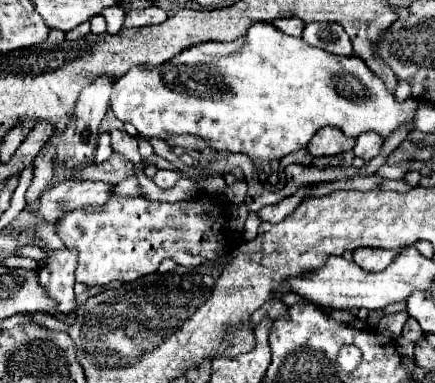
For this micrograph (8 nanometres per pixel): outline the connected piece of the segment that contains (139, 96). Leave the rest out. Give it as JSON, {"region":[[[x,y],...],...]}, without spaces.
{"region":[[[253,24],[245,36],[241,36],[239,40],[233,42],[203,42],[197,44],[193,48],[187,48],[185,52],[177,54],[173,60],[167,60],[165,64],[161,64],[159,68],[145,68],[145,66],[133,66],[125,76],[121,76],[115,84],[113,84],[113,92],[111,92],[111,110],[113,114],[121,120],[121,122],[131,122],[137,132],[143,138],[163,138],[165,132],[175,132],[175,134],[193,134],[197,138],[203,138],[205,142],[209,142],[211,148],[215,148],[217,152],[241,152],[247,154],[255,164],[265,164],[265,162],[273,162],[273,160],[281,160],[283,156],[301,150],[309,144],[309,140],[313,138],[313,134],[325,126],[333,126],[337,130],[341,130],[345,136],[349,138],[357,138],[363,132],[375,132],[381,138],[387,138],[391,132],[395,132],[401,126],[409,126],[413,122],[413,114],[417,108],[417,100],[411,96],[405,102],[397,102],[393,92],[387,90],[387,86],[381,82],[381,78],[377,74],[373,74],[367,64],[357,58],[357,56],[337,56],[337,54],[329,54],[321,48],[309,46],[305,44],[301,38],[293,38],[293,36],[285,36],[281,30],[273,28],[273,24]]]}

